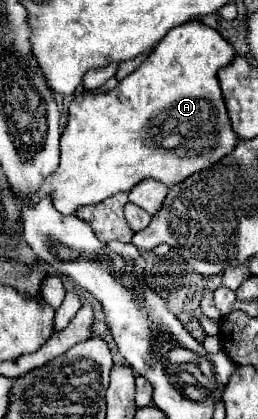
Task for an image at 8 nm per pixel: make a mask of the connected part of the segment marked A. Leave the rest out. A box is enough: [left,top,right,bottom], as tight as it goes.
[34,20,238,214]

